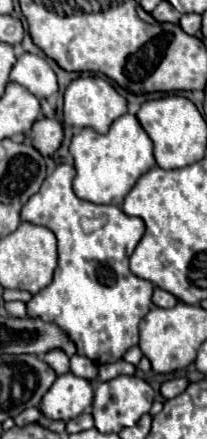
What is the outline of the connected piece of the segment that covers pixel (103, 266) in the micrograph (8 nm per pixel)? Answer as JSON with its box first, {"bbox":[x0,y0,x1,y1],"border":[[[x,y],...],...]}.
{"bbox":[21,164,153,364],"border":[[[59,164],[53,170],[53,174],[45,178],[41,190],[33,194],[21,210],[21,220],[47,226],[57,236],[57,246],[59,246],[59,264],[53,282],[35,296],[31,296],[31,300],[27,302],[27,314],[59,324],[75,342],[77,354],[83,354],[97,364],[113,364],[121,360],[129,348],[139,344],[137,326],[151,308],[153,284],[149,280],[137,278],[129,270],[129,256],[139,244],[145,232],[145,224],[141,218],[127,216],[117,206],[97,206],[77,198],[71,188],[73,178],[75,178],[75,168],[69,164]]]}

